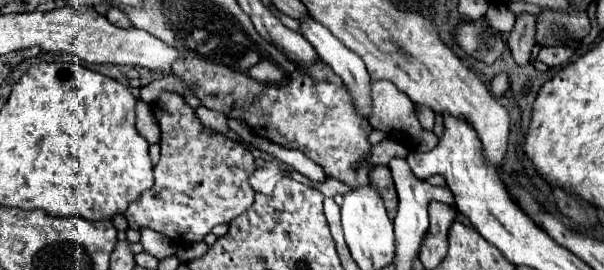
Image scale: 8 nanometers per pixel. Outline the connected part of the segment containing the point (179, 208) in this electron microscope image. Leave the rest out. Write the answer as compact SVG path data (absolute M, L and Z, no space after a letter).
M160 94L160 102L156 102L156 106L152 108L158 126L162 130L162 140L160 140L162 160L154 168L154 178L156 178L154 186L146 190L138 202L130 204L124 216L128 220L128 226L134 230L150 228L170 238L176 244L194 244L204 240L204 236L216 224L228 224L232 218L240 216L244 210L252 206L254 192L248 184L248 176L256 170L254 156L246 146L224 134L204 132L202 122L194 116L194 110L178 94Z

